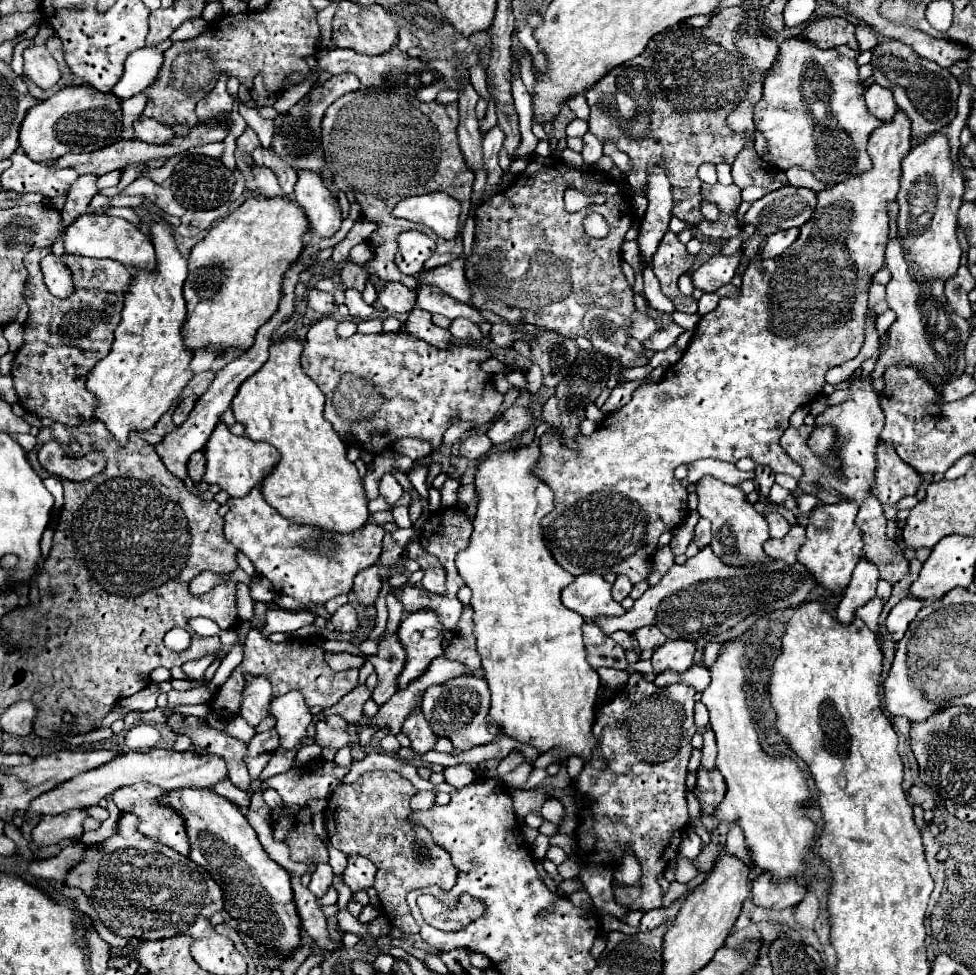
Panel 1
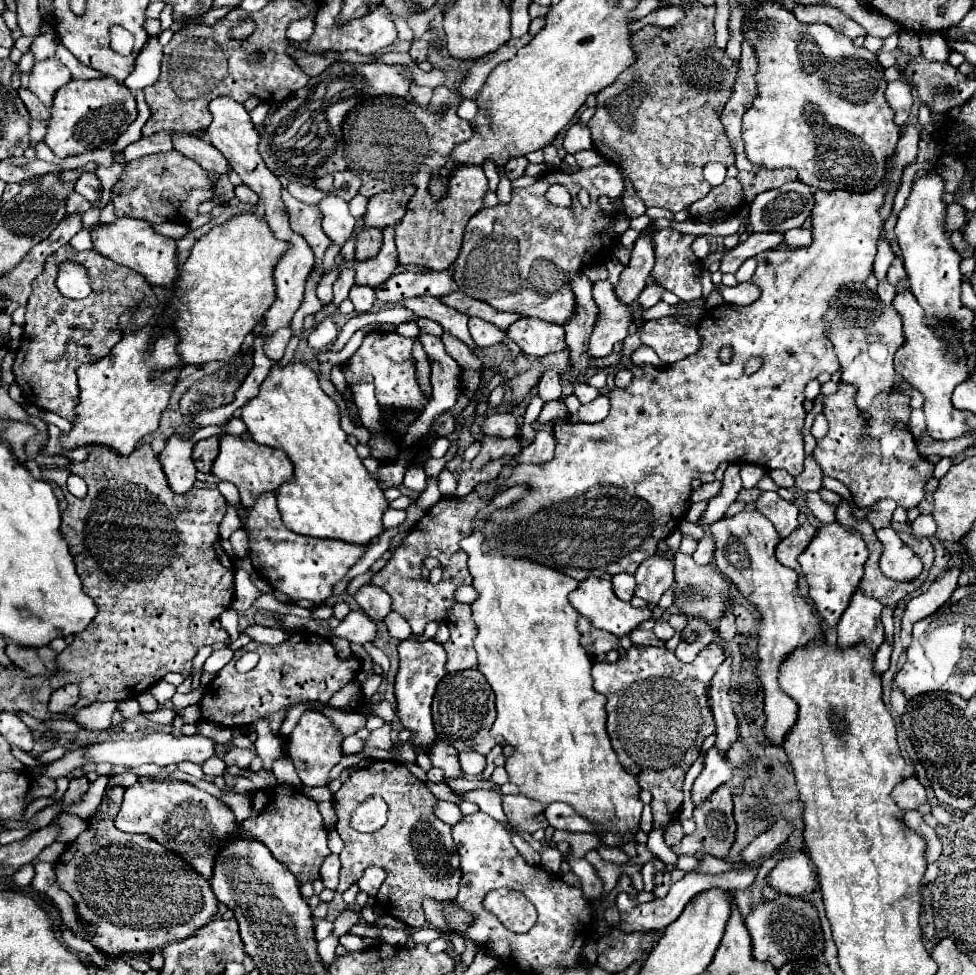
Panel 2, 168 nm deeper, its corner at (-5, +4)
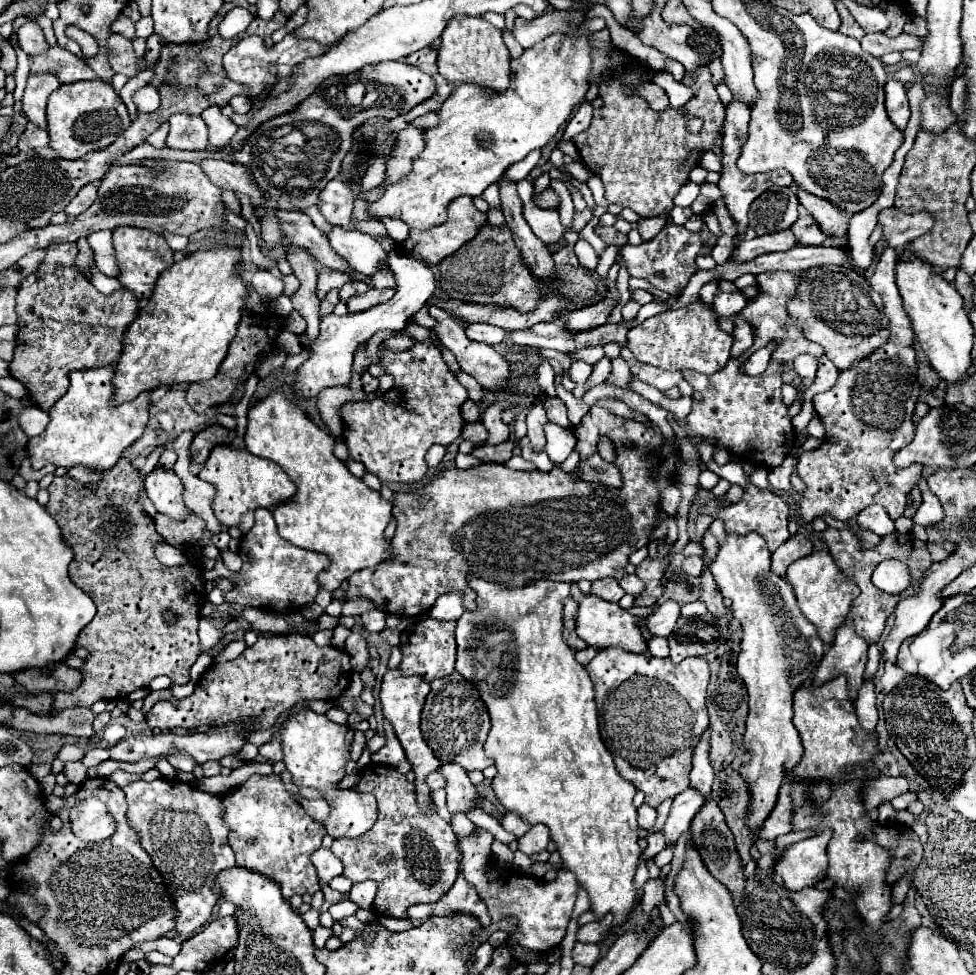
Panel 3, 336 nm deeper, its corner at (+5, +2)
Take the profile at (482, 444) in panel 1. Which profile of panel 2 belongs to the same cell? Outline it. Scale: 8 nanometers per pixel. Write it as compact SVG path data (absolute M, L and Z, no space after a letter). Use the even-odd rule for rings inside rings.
M484 437L482 439L482 451L476 455L476 459L471 462L471 467L480 469L492 459L498 459L502 455L518 455L522 451L522 443L518 437L512 439L502 439L502 437Z

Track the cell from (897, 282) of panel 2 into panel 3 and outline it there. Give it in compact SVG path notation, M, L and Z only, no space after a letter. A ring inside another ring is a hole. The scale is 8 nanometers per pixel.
M886 247L870 285L884 299L884 313L890 319L890 341L876 349L858 365L842 371L830 391L814 395L812 403L826 427L826 437L818 449L802 451L798 461L798 475L808 485L802 493L800 515L812 521L818 515L830 513L838 521L848 521L864 507L878 503L892 519L904 515L906 495L916 487L922 465L914 463L906 469L894 465L894 453L906 447L914 437L912 413L920 395L916 379L916 349L912 323L902 307L902 297L896 285L896 251Z

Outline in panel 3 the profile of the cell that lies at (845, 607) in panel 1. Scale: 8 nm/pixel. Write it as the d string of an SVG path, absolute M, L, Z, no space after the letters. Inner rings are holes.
M854 619L846 621L836 629L832 645L826 649L824 659L818 665L816 683L824 683L834 675L844 675L848 679L850 699L858 697L858 689L864 681L864 665L868 659L868 643L854 629Z

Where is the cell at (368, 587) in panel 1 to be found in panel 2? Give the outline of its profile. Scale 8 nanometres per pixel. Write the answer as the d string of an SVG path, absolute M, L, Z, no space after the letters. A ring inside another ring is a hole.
M364 585L356 595L358 605L362 607L362 611L374 619L374 621L382 621L390 611L392 611L392 603L390 603L390 595L386 591L380 591L378 587L372 585Z

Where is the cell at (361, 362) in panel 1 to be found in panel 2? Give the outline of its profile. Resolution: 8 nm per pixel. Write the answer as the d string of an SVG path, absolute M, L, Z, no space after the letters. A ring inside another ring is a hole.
M370 331L360 349L350 357L346 367L348 385L356 381L370 381L376 385L376 399L384 409L424 409L428 399L422 395L416 381L416 363L412 357L412 339L394 331Z

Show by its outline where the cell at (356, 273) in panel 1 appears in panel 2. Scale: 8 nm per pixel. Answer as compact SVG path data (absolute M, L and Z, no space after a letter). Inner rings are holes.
M362 227L362 231L356 231L358 239L356 239L356 259L370 259L372 255L376 255L376 251L380 251L380 243L382 243L382 229L374 229L374 227Z

